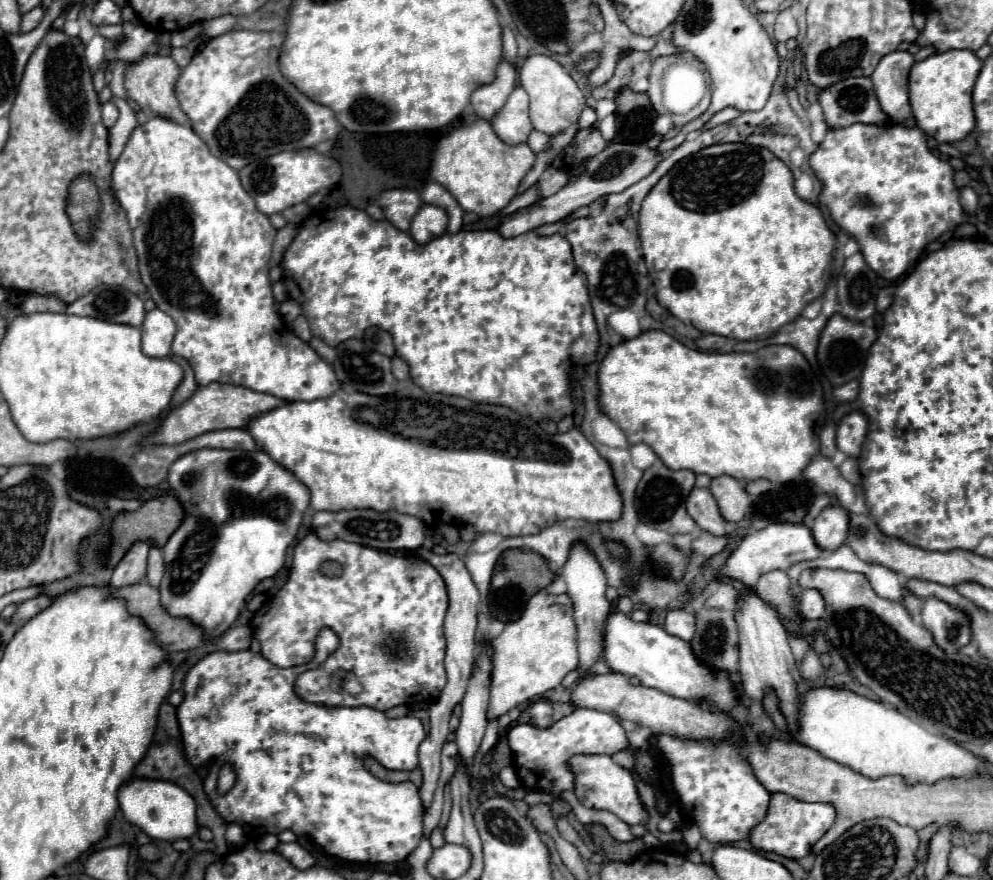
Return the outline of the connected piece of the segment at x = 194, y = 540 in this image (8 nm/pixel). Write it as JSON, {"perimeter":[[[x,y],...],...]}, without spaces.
{"perimeter":[[[197,449],[191,453],[181,455],[171,467],[169,467],[169,477],[167,477],[171,489],[177,493],[179,501],[183,503],[187,517],[183,521],[183,525],[171,535],[171,539],[167,541],[167,545],[163,547],[163,557],[165,557],[165,575],[163,581],[159,585],[159,593],[161,593],[161,607],[171,615],[171,617],[179,617],[179,619],[191,619],[193,625],[199,625],[205,633],[207,639],[217,639],[221,637],[239,617],[241,607],[247,599],[247,595],[257,587],[257,583],[261,583],[267,577],[273,577],[285,563],[285,553],[287,547],[291,545],[291,541],[295,539],[299,525],[301,525],[301,517],[305,513],[305,509],[309,507],[309,489],[287,469],[283,469],[283,465],[275,463],[265,451],[253,451],[253,453],[235,453],[235,451],[225,451],[225,449]]]}

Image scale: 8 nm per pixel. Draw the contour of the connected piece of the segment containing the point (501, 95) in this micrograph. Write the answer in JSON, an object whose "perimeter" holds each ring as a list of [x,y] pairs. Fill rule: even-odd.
{"perimeter":[[[501,61],[495,73],[493,83],[481,85],[471,95],[471,107],[473,111],[485,119],[491,121],[491,117],[503,107],[503,101],[507,101],[511,89],[515,89],[515,67],[507,61]]]}

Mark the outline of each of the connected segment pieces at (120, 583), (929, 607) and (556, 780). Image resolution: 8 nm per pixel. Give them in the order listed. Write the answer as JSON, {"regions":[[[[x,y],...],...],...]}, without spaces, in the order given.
{"regions":[[[[135,543],[129,549],[129,553],[121,559],[121,563],[115,567],[111,587],[127,587],[141,583],[147,575],[147,559],[149,559],[149,545]]],[[[929,597],[923,605],[921,617],[923,625],[933,633],[935,643],[941,649],[947,649],[947,653],[959,651],[961,647],[969,645],[971,619],[963,609],[949,605],[943,599]]],[[[575,709],[571,715],[555,721],[547,729],[533,725],[515,725],[507,733],[507,741],[513,749],[515,769],[523,785],[527,789],[547,793],[575,789],[575,773],[569,765],[575,755],[615,755],[617,751],[629,747],[619,721],[615,721],[615,717],[609,713],[595,709]]]]}

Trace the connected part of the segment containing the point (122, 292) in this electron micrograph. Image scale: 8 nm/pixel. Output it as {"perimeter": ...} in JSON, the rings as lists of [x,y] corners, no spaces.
{"perimeter":[[[115,285],[95,287],[85,297],[67,305],[67,313],[81,317],[95,317],[111,323],[133,325],[133,327],[141,327],[145,319],[143,301],[135,293]]]}

